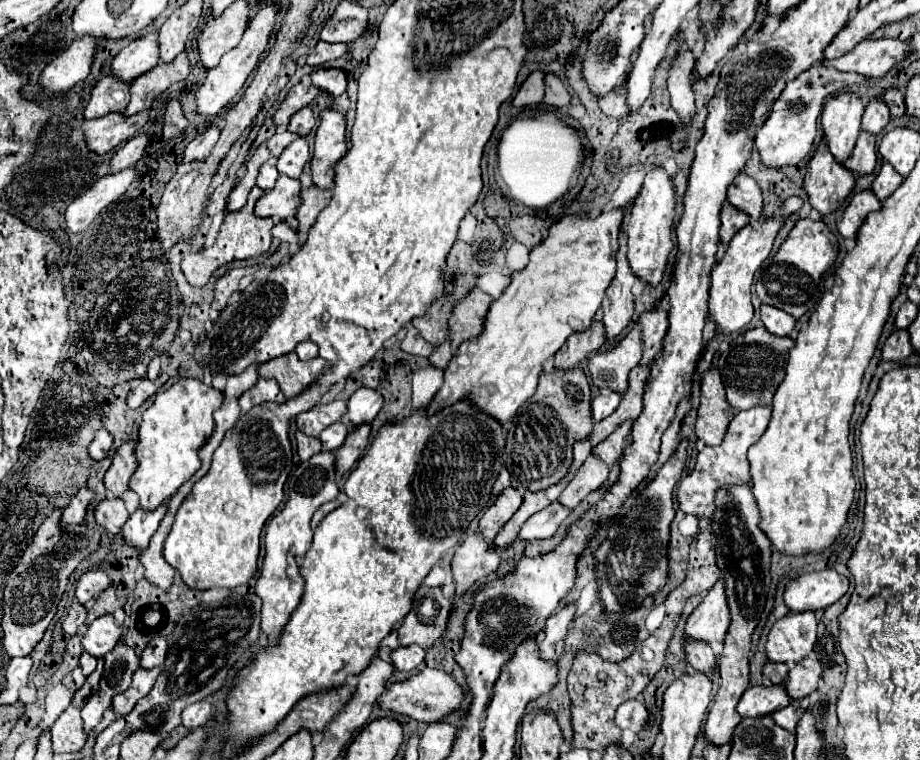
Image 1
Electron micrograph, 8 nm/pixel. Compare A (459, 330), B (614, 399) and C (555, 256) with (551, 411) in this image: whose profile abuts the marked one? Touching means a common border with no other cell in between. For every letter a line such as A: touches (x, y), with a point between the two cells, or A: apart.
A: apart
B: touches (590, 411)
C: touches (535, 390)

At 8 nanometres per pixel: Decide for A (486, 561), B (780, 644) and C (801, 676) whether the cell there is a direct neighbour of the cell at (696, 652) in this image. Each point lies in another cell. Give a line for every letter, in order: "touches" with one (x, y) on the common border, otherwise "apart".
A: apart
B: apart
C: apart

